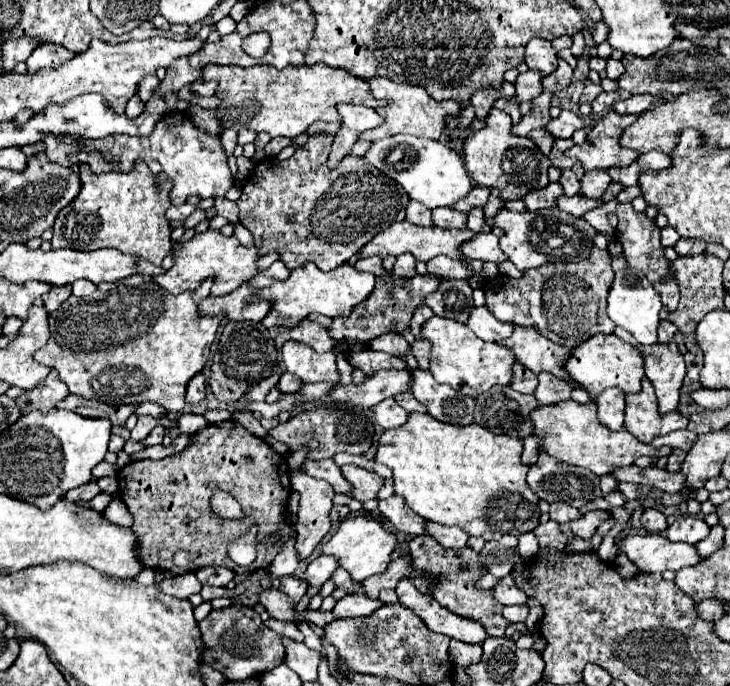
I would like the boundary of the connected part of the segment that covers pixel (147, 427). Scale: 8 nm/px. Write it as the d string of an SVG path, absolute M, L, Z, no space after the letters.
M162 415L162 417L138 417L138 423L136 427L132 429L132 439L134 441L142 441L156 425L168 425L168 417Z

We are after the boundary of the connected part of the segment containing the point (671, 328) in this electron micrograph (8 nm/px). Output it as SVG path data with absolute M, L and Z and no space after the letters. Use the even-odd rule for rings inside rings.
M662 321L658 327L658 343L668 343L668 341L676 341L680 353L686 353L684 339L682 339L682 333L678 331L678 327L670 321Z

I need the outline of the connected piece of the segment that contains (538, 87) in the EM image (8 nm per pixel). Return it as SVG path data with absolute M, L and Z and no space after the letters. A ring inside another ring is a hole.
M534 71L520 73L514 87L516 87L516 99L520 103L522 101L532 101L534 97L538 97L542 93L542 77L536 75Z

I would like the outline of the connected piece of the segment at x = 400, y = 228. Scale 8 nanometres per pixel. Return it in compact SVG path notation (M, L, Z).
M396 221L392 223L386 231L380 231L370 243L366 243L362 247L362 251L358 253L360 259L364 257L372 257L372 255L378 255L378 257L386 257L386 255L400 255L400 253L412 253L418 261L428 261L436 255L448 255L452 259L458 259L462 257L462 253L458 251L458 247L462 245L462 241L466 239L472 239L474 233L470 229L442 229L442 227L418 227L418 225L412 225L408 221Z

